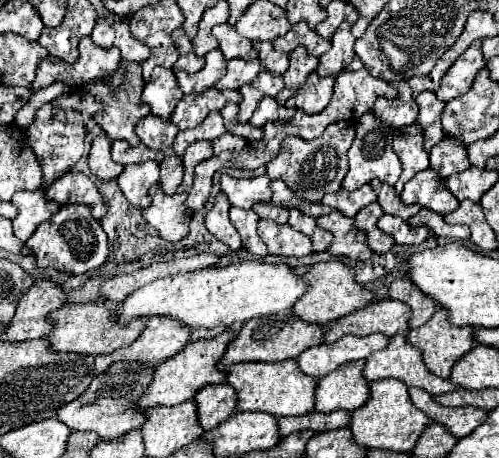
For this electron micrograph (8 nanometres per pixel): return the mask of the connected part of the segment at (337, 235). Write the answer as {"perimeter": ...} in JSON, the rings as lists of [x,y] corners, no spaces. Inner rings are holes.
{"perimeter":[[[330,212],[318,218],[318,226],[332,232],[334,240],[328,248],[332,256],[348,256],[352,260],[368,260],[372,250],[366,244],[366,234],[354,228],[354,218],[342,216],[342,212]]]}

